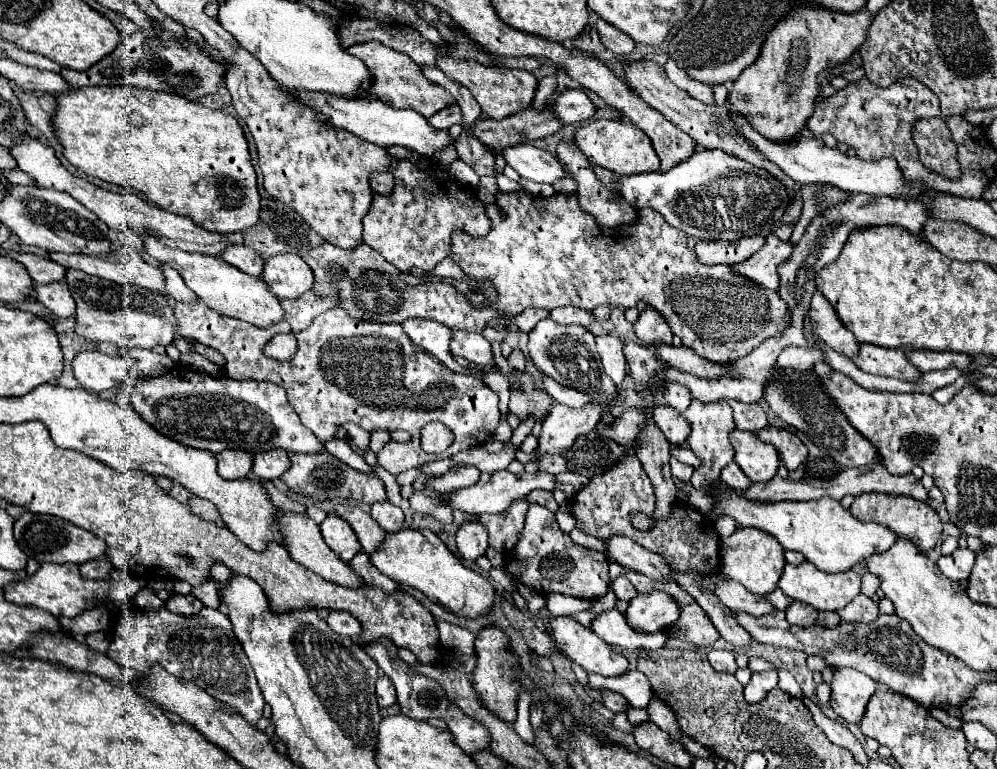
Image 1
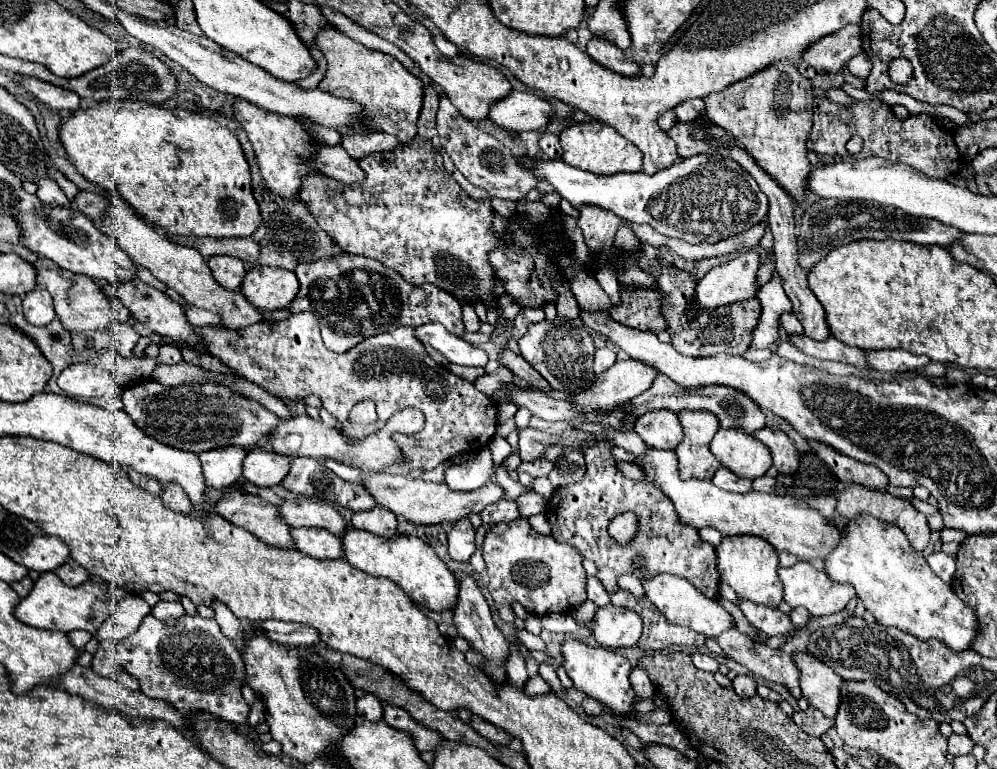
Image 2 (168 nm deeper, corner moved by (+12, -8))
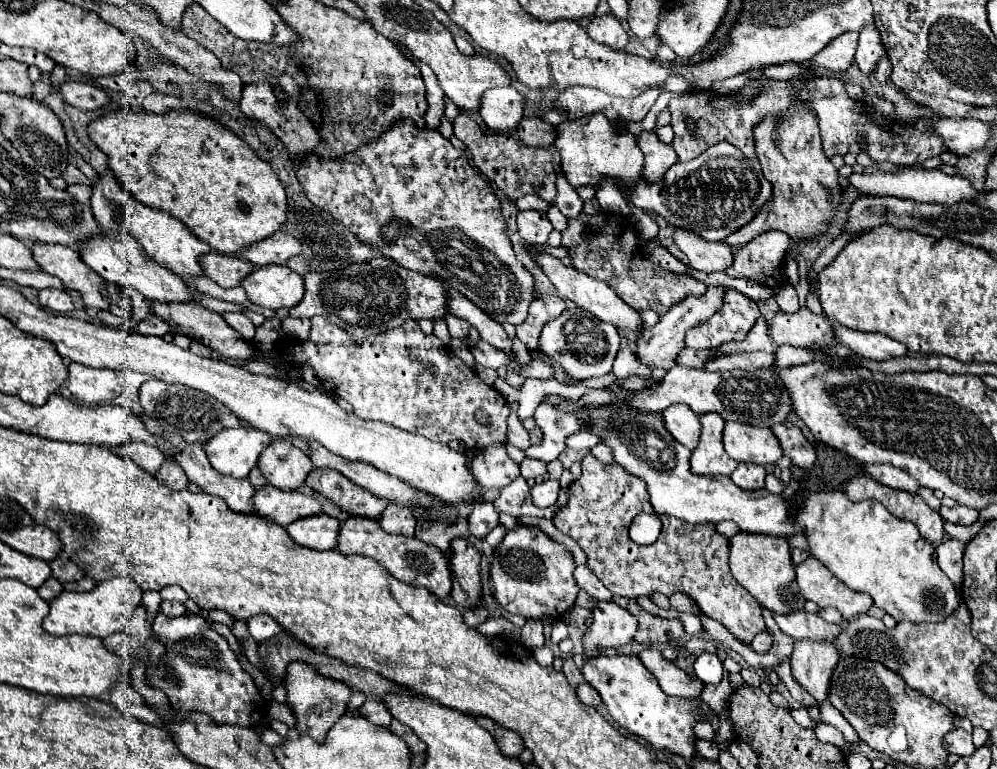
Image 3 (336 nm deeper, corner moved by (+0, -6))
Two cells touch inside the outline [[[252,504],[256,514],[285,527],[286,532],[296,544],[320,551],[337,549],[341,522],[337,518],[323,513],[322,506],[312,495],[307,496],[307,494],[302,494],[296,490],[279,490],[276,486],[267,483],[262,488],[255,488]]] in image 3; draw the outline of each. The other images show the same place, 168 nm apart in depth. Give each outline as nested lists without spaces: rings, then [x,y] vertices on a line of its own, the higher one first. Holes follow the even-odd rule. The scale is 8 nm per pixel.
[[[270,483],[255,488],[252,504],[256,514],[283,527],[299,518],[323,513],[322,506],[312,495],[307,496],[296,490],[279,490]]]
[[[325,513],[299,518],[285,527],[294,542],[314,550],[337,549],[341,522]]]

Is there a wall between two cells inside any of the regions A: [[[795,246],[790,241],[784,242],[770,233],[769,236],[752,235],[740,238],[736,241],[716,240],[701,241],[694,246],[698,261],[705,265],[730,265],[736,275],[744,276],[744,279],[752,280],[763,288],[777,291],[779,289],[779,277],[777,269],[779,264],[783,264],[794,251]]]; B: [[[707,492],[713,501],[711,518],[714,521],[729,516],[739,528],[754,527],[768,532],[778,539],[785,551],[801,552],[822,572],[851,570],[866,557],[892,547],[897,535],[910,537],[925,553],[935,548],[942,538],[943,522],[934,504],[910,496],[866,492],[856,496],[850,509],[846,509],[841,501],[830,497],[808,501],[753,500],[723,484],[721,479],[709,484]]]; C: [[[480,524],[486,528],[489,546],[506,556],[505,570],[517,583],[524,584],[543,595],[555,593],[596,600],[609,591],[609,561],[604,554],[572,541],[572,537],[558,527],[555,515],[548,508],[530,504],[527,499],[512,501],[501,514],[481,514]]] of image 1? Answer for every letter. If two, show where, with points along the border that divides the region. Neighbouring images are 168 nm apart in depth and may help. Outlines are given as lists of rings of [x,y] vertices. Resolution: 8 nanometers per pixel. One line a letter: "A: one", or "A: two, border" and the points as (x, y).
A: two, border (766, 237), (764, 243), (754, 253), (731, 266)
B: two, border (848, 510), (861, 521), (878, 523), (888, 527), (897, 534)
C: two, border (530, 504), (524, 516), (523, 526), (516, 536), (515, 543), (504, 554)

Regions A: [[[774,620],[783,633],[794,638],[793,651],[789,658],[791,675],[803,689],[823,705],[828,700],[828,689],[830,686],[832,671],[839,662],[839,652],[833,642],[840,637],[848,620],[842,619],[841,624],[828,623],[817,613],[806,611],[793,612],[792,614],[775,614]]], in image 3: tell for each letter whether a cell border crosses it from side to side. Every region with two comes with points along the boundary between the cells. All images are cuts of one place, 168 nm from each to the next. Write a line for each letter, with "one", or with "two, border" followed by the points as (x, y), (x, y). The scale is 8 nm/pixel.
A: two, border (795, 641), (801, 638), (809, 638), (832, 642)

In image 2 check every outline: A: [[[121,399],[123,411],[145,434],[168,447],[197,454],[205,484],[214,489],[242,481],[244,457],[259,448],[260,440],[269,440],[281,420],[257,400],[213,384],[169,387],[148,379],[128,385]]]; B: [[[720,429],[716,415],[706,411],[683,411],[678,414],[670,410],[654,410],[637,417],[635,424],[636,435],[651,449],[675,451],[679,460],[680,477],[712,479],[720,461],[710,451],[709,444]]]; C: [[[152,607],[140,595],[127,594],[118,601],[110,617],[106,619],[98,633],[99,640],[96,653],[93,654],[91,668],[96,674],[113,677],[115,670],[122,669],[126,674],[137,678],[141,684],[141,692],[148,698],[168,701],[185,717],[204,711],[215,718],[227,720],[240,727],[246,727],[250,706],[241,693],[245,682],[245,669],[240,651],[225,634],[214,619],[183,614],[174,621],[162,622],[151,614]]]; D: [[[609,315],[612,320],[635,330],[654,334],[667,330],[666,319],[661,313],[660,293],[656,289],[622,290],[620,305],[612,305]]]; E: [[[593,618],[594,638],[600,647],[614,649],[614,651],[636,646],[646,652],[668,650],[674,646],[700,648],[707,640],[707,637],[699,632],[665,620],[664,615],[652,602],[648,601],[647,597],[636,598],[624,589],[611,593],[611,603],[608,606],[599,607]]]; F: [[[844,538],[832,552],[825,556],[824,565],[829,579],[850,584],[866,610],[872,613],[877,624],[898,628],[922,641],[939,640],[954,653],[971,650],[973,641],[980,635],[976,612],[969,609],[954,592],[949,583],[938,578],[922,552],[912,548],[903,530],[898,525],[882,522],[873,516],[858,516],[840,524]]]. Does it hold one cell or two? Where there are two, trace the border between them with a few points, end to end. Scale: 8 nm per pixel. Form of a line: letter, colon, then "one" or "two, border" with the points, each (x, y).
A: two, border (247, 452), (241, 447), (230, 445), (202, 451), (198, 455)
B: two, border (677, 414), (677, 419), (682, 428), (682, 438), (675, 447), (675, 450)
C: two, border (150, 614), (148, 613), (136, 629), (123, 638), (117, 641), (99, 641)
D: one
E: two, border (611, 603), (632, 609), (640, 616), (642, 631), (637, 640), (637, 645)
F: one

